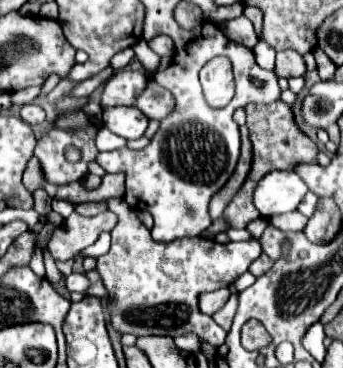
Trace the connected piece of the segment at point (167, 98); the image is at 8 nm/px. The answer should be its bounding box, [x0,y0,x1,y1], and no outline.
[136,80,176,122]

